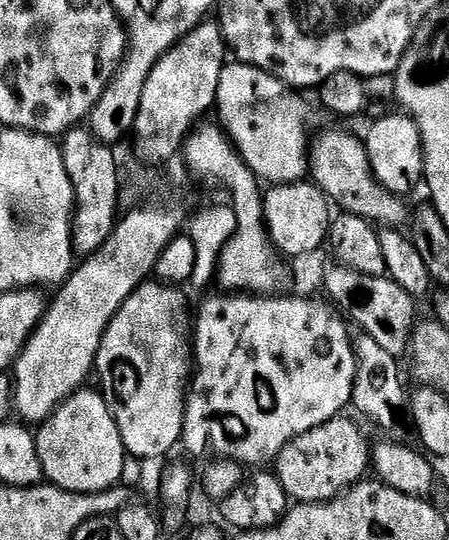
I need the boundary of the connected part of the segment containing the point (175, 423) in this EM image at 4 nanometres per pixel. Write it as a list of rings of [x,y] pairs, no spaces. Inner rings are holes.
[[[147,281],[141,283],[132,293],[132,297],[128,297],[124,301],[124,305],[120,305],[120,309],[116,313],[116,317],[112,317],[112,321],[108,325],[108,329],[102,338],[102,348],[98,350],[98,358],[96,360],[96,379],[100,384],[102,395],[106,398],[108,409],[114,415],[116,425],[120,429],[120,437],[126,446],[127,456],[134,456],[143,461],[149,459],[162,459],[175,446],[176,448],[182,442],[182,430],[184,429],[184,417],[186,416],[186,397],[188,394],[188,384],[192,379],[192,307],[186,304],[185,290],[179,289],[174,285],[167,285],[161,281]]]

